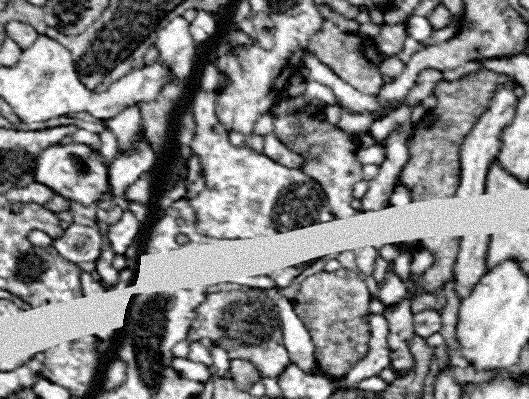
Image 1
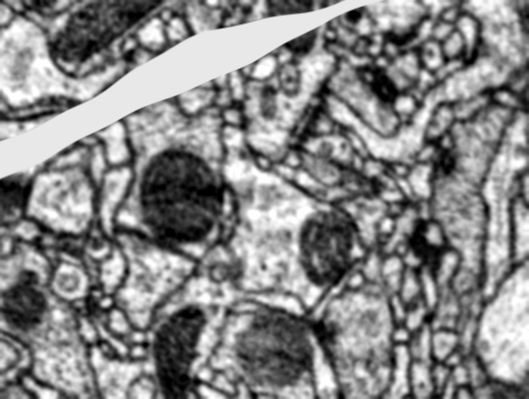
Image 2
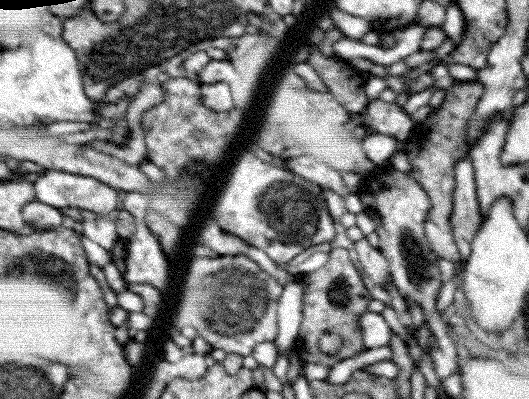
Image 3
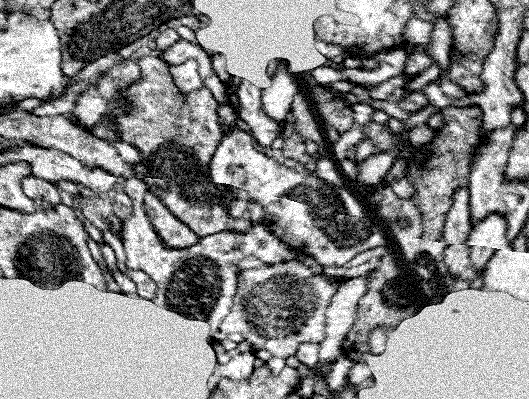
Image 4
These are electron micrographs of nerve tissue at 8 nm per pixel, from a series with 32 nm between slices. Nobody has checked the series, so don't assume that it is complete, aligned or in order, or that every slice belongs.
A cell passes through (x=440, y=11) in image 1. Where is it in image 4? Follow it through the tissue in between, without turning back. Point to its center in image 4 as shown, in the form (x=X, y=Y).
(x=418, y=62)

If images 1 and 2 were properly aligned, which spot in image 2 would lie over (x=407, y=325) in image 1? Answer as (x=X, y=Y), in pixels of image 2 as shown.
(x=425, y=348)

